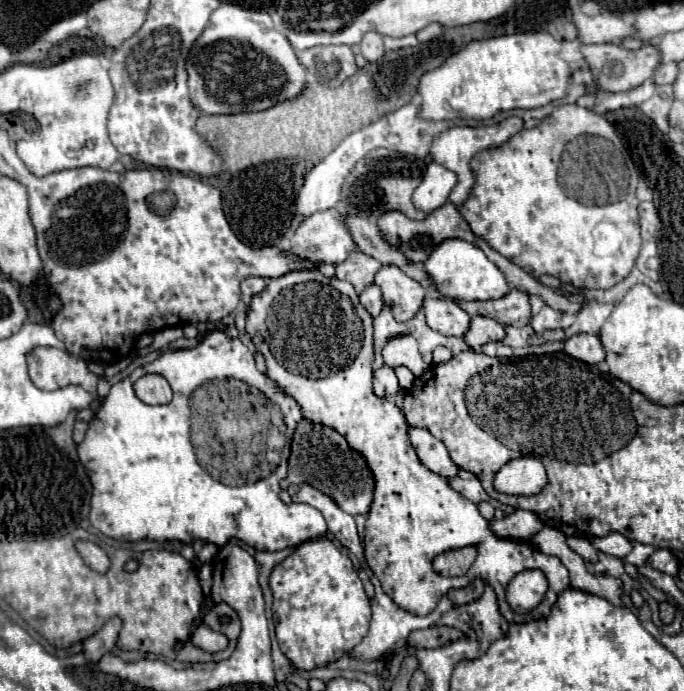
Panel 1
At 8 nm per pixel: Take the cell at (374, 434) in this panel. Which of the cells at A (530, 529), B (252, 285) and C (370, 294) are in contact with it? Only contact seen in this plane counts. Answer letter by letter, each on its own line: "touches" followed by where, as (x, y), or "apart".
A: touches (504, 537)
B: touches (260, 292)
C: touches (369, 313)

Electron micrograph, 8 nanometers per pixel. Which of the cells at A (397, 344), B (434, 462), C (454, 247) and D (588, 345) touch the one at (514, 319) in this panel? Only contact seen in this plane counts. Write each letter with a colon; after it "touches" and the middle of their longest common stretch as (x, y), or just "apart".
A: apart
B: apart
C: touches (487, 299)
D: apart

